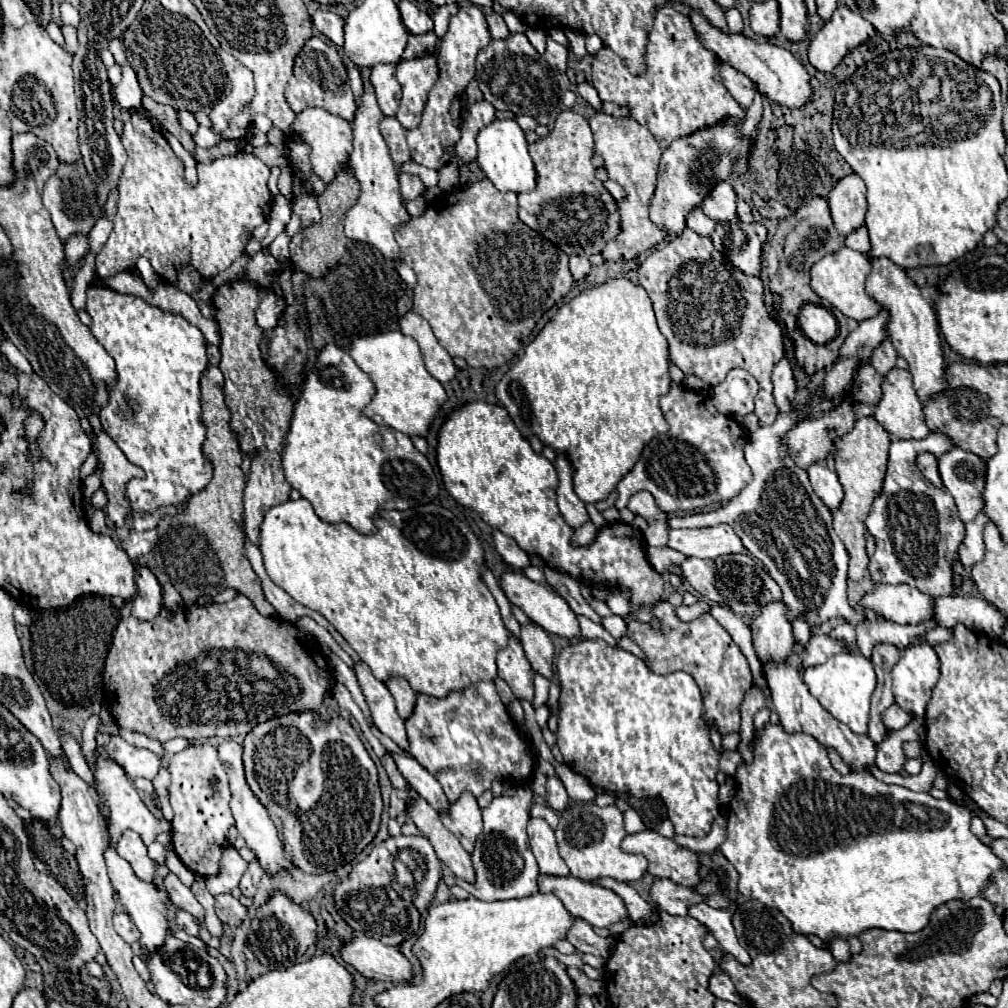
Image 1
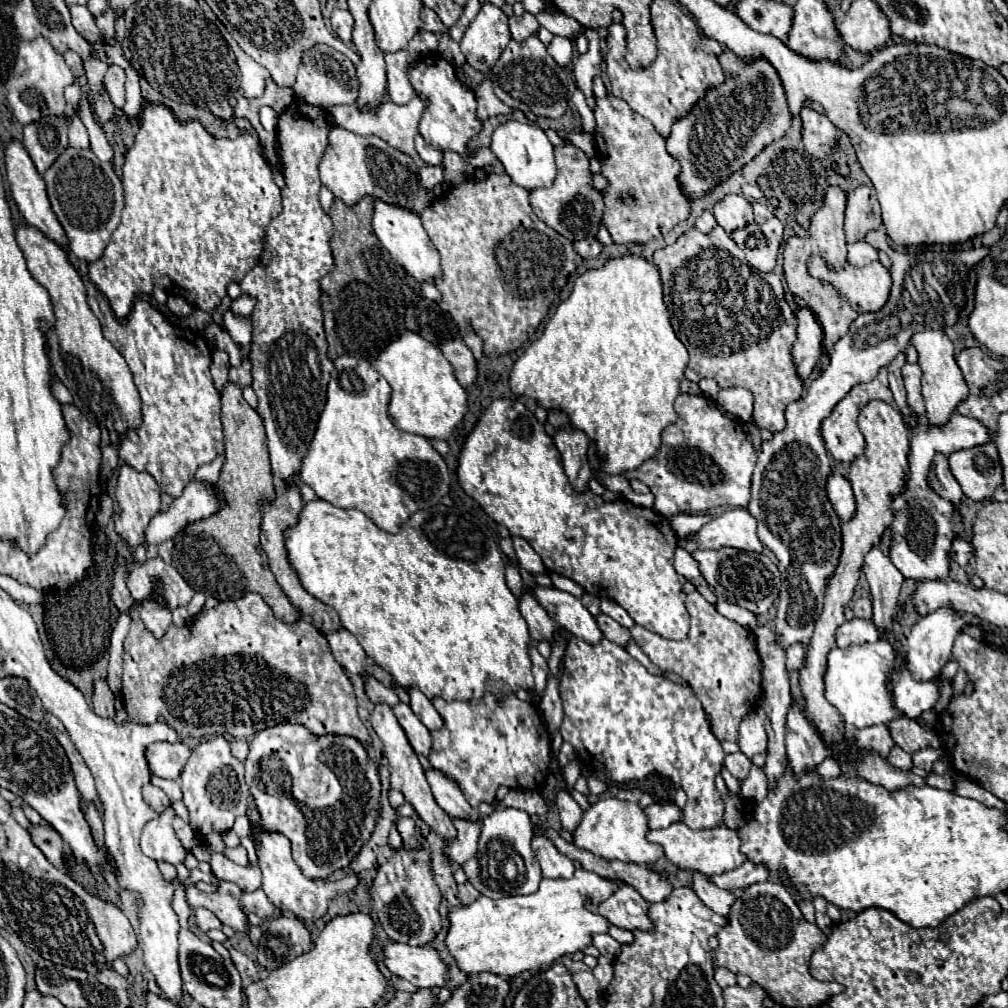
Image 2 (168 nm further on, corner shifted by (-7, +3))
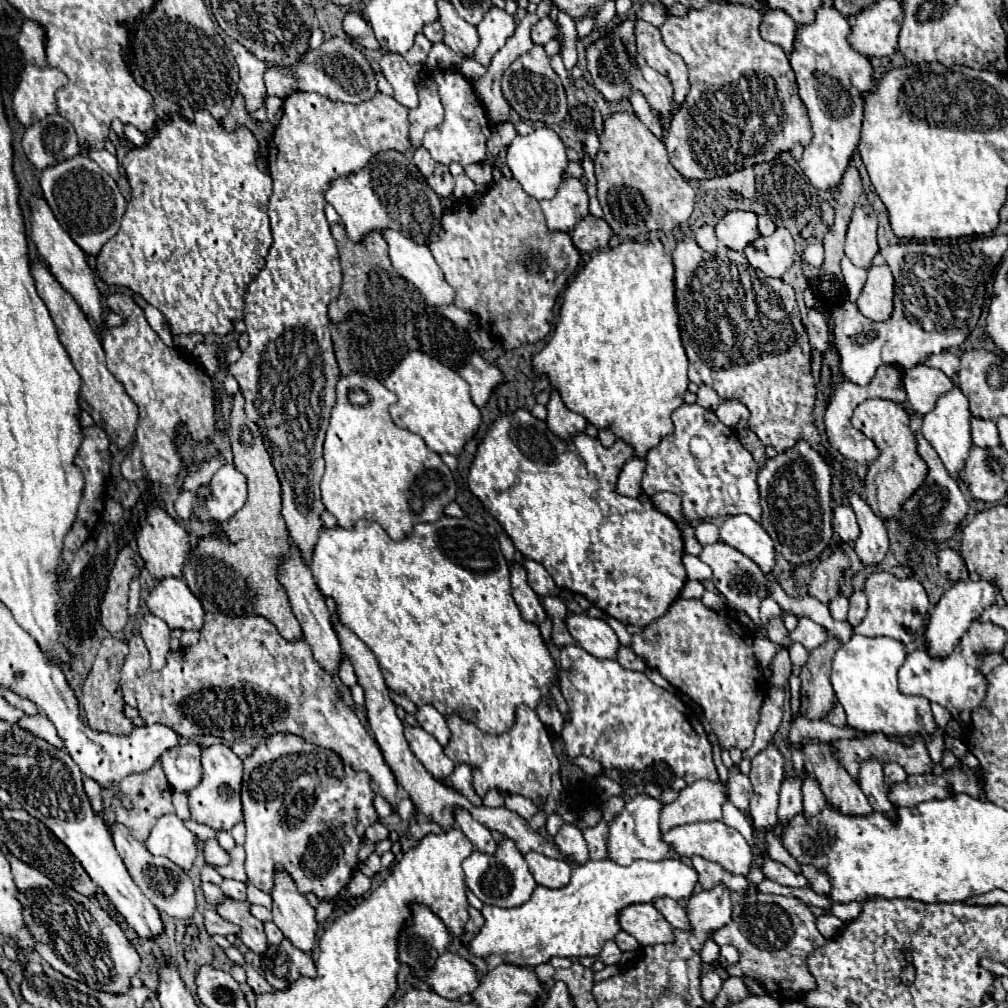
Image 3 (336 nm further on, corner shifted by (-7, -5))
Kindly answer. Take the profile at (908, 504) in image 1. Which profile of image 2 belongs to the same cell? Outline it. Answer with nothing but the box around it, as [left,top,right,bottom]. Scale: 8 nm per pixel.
[889,414,991,580]

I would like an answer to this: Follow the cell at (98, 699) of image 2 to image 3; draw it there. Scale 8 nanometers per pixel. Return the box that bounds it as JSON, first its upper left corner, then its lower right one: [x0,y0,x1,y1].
[81,638,135,736]

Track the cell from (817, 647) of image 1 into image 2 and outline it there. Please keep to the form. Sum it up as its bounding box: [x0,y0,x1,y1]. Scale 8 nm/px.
[835,620,879,648]

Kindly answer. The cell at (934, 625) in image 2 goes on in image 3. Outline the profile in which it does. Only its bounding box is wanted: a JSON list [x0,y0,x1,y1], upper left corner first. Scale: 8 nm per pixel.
[925,578,999,656]

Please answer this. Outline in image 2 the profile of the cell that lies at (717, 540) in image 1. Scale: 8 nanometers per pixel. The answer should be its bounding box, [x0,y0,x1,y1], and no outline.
[677,510,763,552]

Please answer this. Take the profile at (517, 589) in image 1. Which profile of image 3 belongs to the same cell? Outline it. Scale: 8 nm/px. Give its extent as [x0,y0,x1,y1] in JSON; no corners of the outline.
[567,614,619,660]

